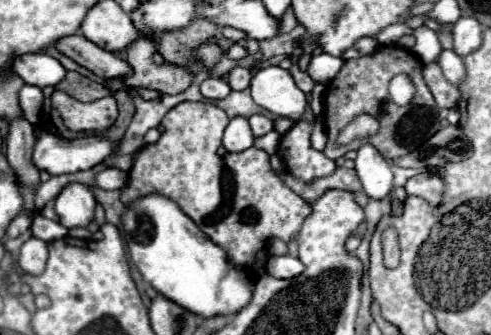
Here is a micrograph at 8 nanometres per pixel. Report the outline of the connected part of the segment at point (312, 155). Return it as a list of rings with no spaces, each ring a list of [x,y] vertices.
[[[297,120],[291,126],[291,130],[281,136],[277,148],[277,154],[281,156],[285,170],[305,184],[329,176],[337,168],[335,160],[329,160],[323,152],[311,146],[311,130],[313,130],[313,122]]]

